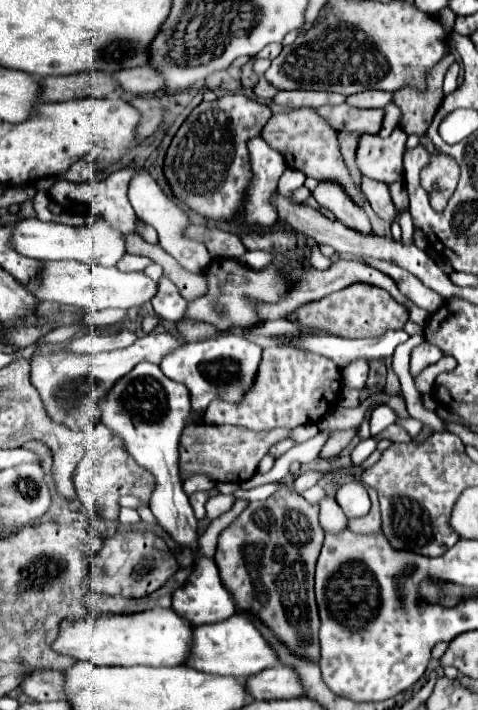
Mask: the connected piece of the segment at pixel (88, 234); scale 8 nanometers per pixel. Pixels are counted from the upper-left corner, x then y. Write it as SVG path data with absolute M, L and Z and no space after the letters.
M97 216L91 220L91 224L81 228L59 222L41 222L39 218L23 218L11 224L9 244L19 254L35 260L77 260L99 266L115 266L125 254L125 240L121 238L121 232Z

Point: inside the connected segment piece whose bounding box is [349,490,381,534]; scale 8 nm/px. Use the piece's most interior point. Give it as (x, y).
(371, 524)

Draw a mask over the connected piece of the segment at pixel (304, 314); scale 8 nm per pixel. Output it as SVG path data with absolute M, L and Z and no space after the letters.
M361 282L347 286L345 290L333 292L317 302L307 302L305 306L289 312L289 316L285 318L299 322L303 328L315 332L327 332L343 338L375 338L385 334L387 330L401 330L409 320L409 313L407 306L395 302L387 290L381 290L377 286L365 286L365 282Z

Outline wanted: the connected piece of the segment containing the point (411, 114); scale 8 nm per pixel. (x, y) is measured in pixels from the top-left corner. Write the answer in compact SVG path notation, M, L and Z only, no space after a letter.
M447 54L439 62L439 66L433 68L433 74L429 74L429 86L425 92L409 90L409 86L405 86L405 90L393 92L393 104L399 106L401 110L401 128L407 134L417 134L423 140L423 134L429 128L429 122L433 120L437 106L441 104L443 76L453 62L455 62L453 54Z

